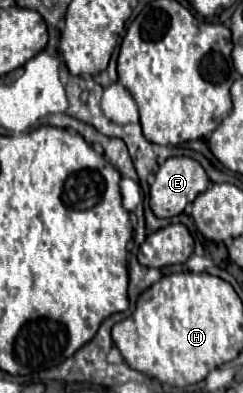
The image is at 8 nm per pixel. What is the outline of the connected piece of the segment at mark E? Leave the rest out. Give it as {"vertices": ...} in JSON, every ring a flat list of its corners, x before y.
{"vertices":[[170,157,160,165,156,181,150,187,150,209,156,217,180,215,208,185,210,179,198,161,190,157]]}

